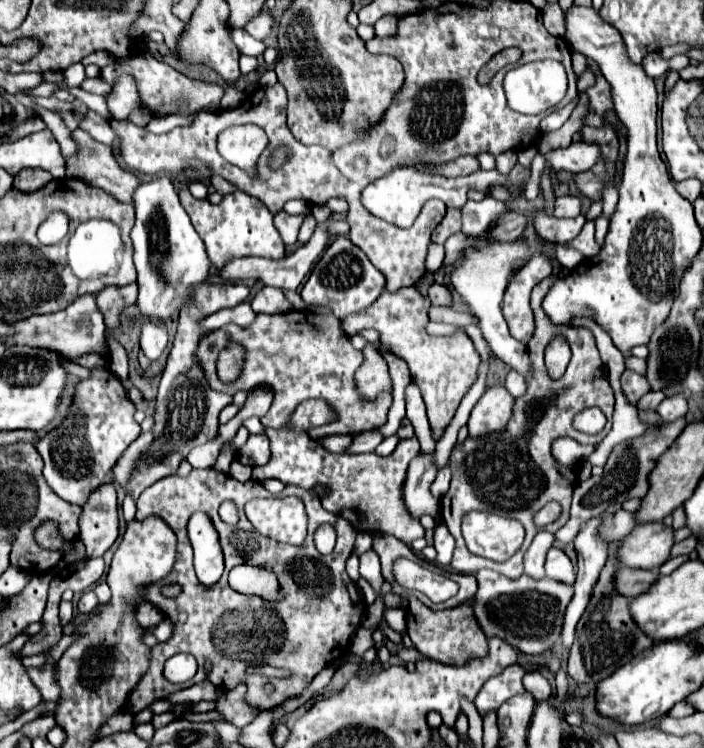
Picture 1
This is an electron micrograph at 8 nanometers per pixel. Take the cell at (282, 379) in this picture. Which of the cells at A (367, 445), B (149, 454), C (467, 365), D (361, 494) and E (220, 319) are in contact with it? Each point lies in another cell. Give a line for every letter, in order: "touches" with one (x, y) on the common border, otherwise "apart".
A: touches (364, 430)
B: touches (204, 370)
C: touches (343, 329)
D: touches (297, 406)
E: touches (234, 324)

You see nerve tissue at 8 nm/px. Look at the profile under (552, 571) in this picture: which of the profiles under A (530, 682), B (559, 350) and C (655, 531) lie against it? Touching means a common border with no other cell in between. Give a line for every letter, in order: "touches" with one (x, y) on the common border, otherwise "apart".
A: apart
B: apart
C: apart

